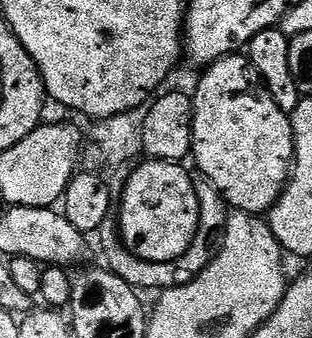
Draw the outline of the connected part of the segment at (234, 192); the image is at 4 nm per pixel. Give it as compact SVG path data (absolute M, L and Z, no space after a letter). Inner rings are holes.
M235 54L226 56L222 60L218 60L215 64L209 65L205 69L206 72L202 76L202 81L198 84L198 89L192 92L194 101L194 147L192 149L192 160L200 171L209 178L216 186L216 190L220 190L220 194L226 199L227 205L231 209L239 212L248 212L251 214L266 214L273 209L274 205L279 203L282 198L282 191L287 188L290 183L290 173L296 164L296 128L292 123L291 117L284 110L280 110L280 106L276 106L276 102L272 98L272 94L268 94L265 84L262 83L260 74L252 66L249 55Z

